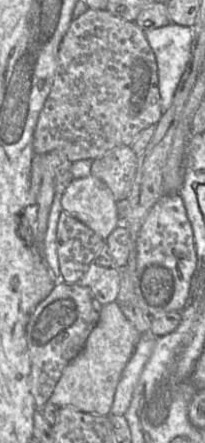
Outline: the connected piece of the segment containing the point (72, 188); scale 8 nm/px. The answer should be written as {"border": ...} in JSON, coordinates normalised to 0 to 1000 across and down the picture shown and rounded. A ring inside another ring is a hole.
{"border":[[[434,395],[356,404],[298,442],[307,476],[517,542],[585,508],[576,458],[522,418]]]}

